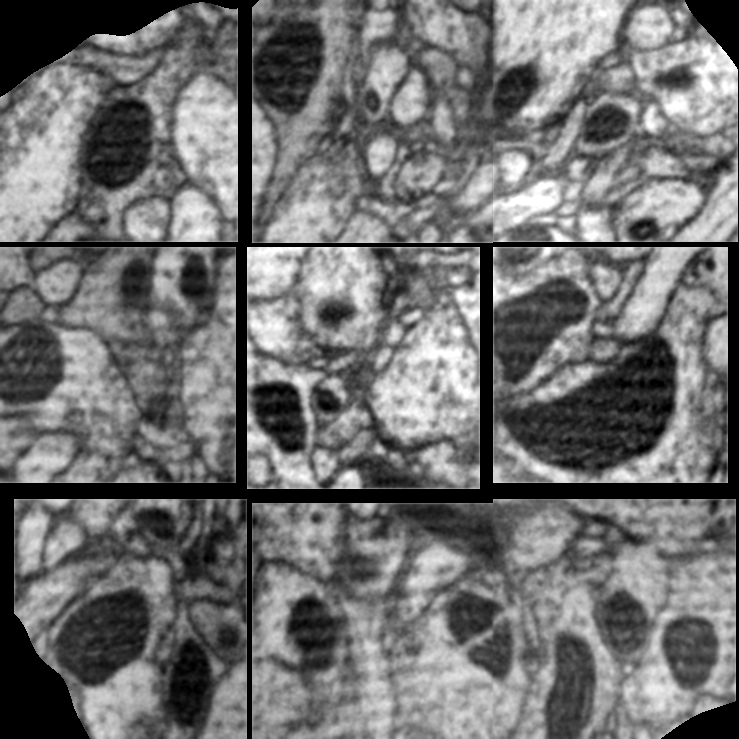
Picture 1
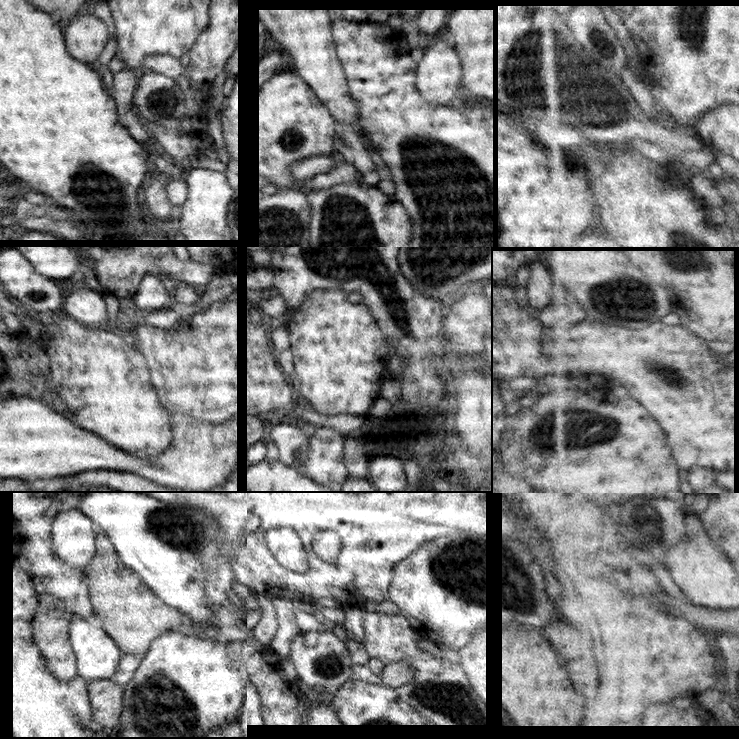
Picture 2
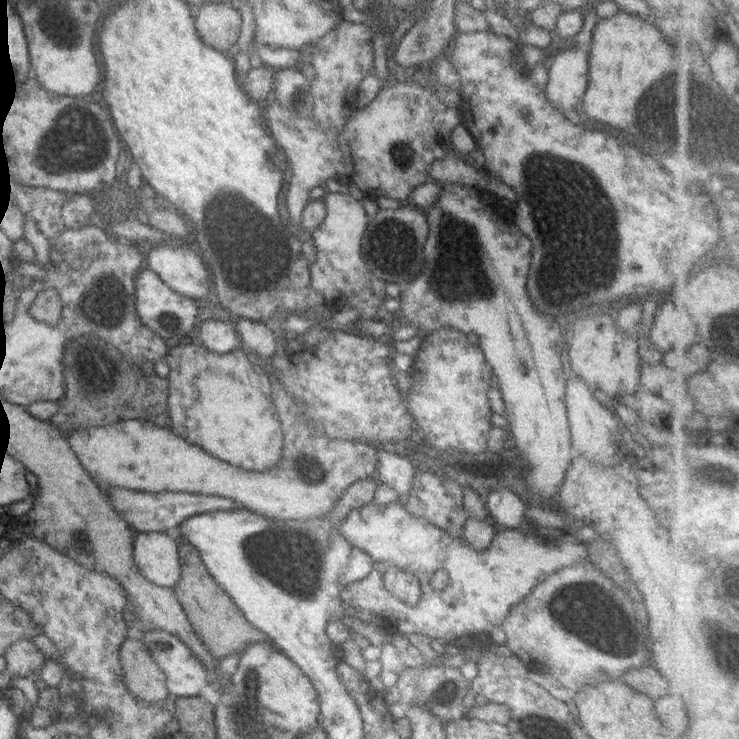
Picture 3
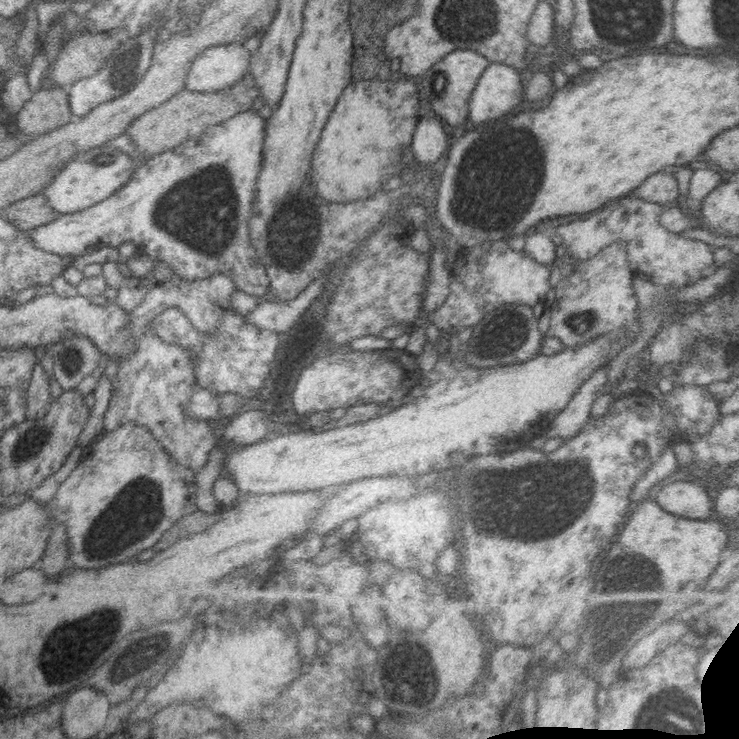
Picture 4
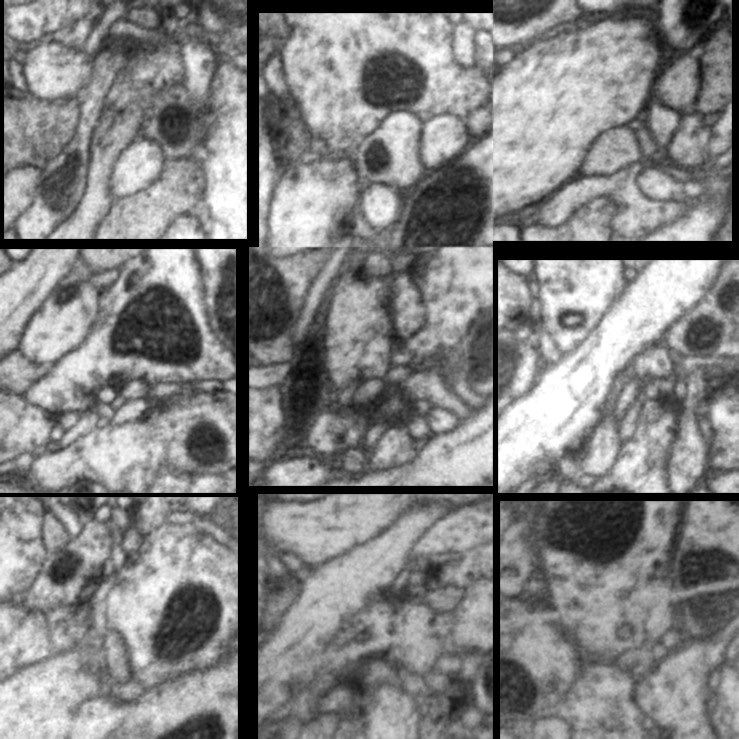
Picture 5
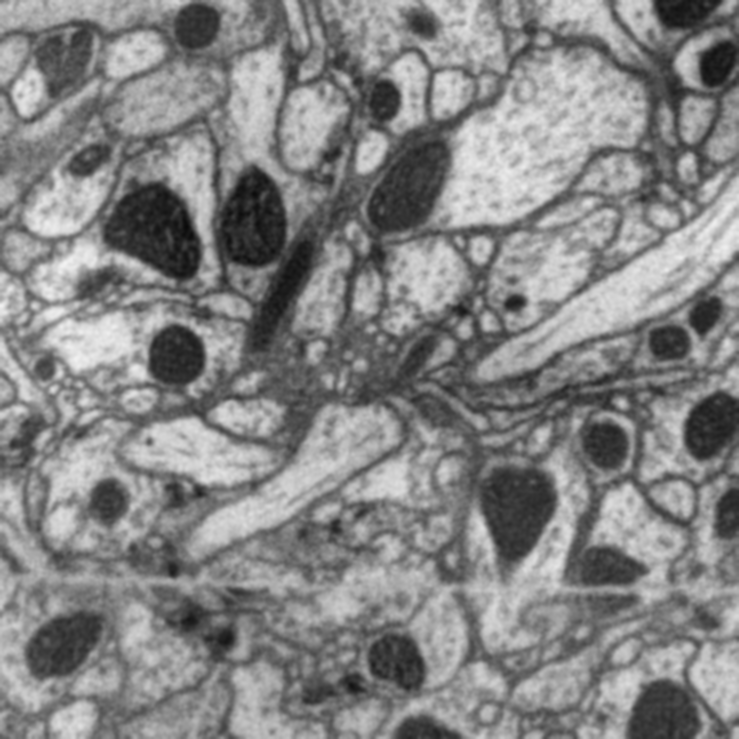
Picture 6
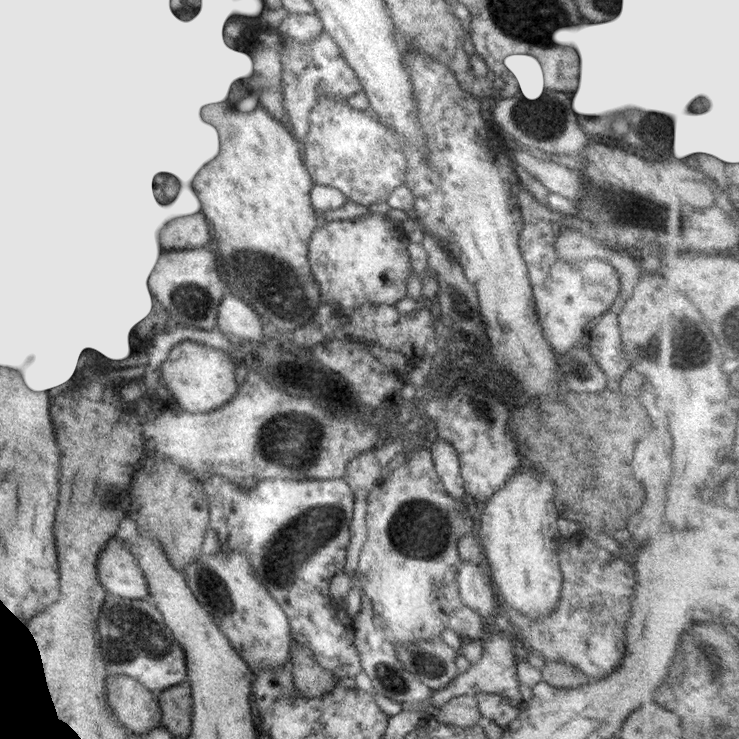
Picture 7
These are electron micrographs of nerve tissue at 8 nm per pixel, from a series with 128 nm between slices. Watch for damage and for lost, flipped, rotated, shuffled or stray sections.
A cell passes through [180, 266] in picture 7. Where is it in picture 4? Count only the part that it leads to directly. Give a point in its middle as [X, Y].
[446, 88]

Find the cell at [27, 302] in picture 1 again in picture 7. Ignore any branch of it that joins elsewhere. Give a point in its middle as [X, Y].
[175, 703]

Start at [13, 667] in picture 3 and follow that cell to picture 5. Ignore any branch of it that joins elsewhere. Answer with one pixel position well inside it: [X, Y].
[51, 71]

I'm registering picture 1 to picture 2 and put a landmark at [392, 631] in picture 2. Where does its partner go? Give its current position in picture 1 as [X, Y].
[233, 585]

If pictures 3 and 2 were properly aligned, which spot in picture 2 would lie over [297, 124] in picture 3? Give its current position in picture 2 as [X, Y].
[164, 118]

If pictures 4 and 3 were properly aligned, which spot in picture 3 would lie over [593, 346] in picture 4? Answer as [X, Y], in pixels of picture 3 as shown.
[421, 156]

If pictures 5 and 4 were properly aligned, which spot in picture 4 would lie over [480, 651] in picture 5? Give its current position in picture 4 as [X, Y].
[385, 638]

